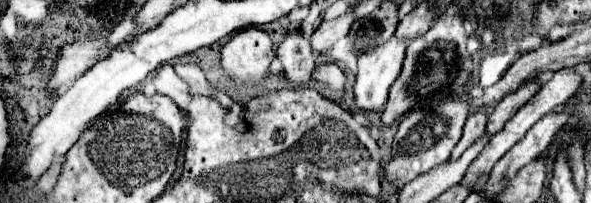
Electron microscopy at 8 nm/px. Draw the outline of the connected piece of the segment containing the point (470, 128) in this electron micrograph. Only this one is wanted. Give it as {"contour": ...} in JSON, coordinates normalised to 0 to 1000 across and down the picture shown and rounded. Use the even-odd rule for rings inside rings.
{"contour":[[[822,527],[822,537],[812,537],[812,547],[805,547],[802,567],[792,576],[792,596],[785,616],[785,665],[782,665],[782,685],[775,695],[775,714],[765,744],[765,783],[775,783],[809,675],[816,675],[816,655],[822,645],[822,606],[826,606],[829,547],[832,537]]]}

